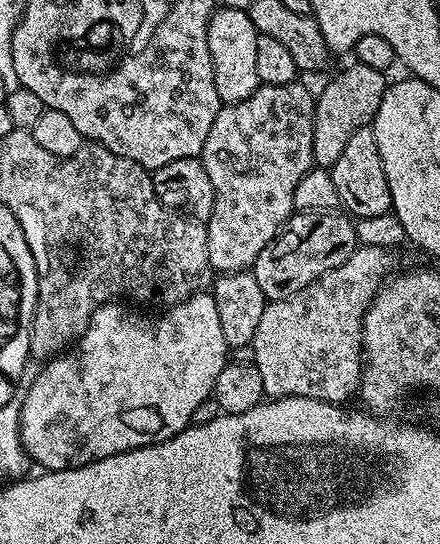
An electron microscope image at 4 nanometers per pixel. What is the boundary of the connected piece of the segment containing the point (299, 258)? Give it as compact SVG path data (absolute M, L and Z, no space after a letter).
M339 210L296 211L275 240L269 242L269 246L265 246L265 250L261 250L256 258L253 271L257 286L261 286L261 294L265 294L268 301L284 300L297 294L297 290L309 286L309 282L321 278L321 274L341 266L341 262L345 262L345 258L349 258L356 247L355 220L350 215Z

